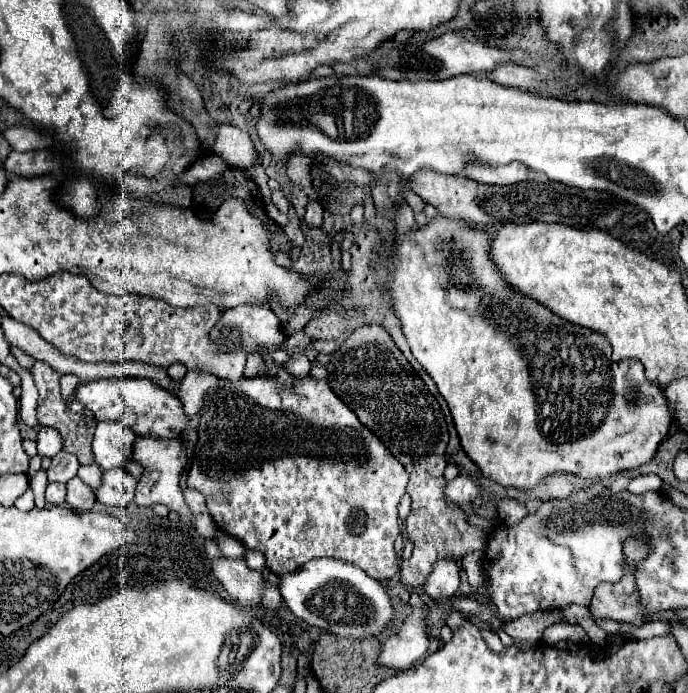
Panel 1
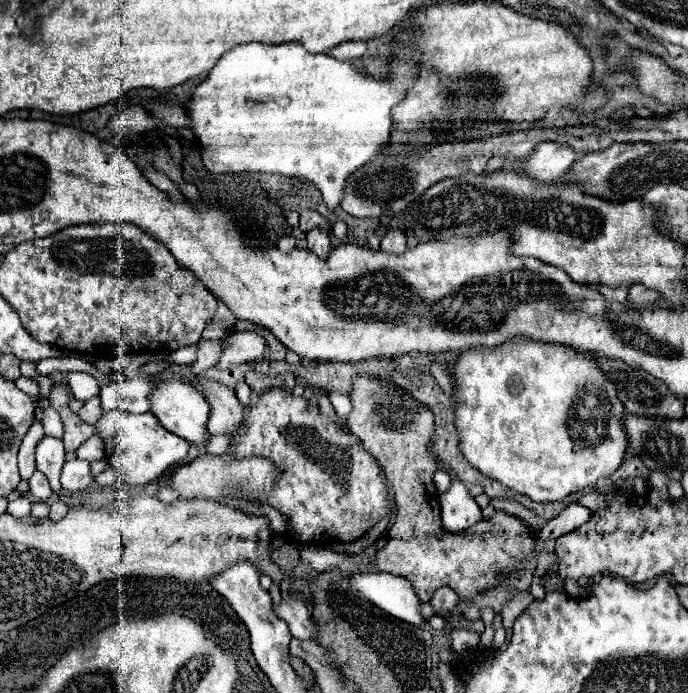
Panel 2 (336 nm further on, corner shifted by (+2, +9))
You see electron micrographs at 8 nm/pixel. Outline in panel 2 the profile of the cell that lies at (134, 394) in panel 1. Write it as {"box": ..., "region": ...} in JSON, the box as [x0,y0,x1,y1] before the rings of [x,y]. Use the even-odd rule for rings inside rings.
{"box":[150,379,210,445],"region":[[[164,379],[156,383],[156,389],[150,393],[150,411],[160,419],[164,429],[170,433],[176,433],[178,437],[186,439],[192,445],[200,445],[206,439],[206,421],[210,413],[210,405],[204,399],[204,395],[190,383],[180,379]]]}

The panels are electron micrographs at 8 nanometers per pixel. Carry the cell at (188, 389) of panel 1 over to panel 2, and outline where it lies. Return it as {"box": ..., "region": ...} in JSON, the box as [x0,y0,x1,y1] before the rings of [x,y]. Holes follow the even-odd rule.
{"box":[216,331,264,369],"region":[[[234,331],[232,337],[228,337],[228,341],[222,343],[222,355],[220,361],[216,363],[218,369],[226,369],[232,365],[240,365],[240,363],[250,363],[256,361],[258,357],[262,357],[264,353],[264,339],[256,333],[248,333],[248,331]]]}

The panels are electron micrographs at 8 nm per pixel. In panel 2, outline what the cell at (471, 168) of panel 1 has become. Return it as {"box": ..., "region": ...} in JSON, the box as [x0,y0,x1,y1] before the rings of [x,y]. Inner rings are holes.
{"box":[518,143,576,183],"region":[[[540,143],[518,169],[530,179],[536,179],[540,183],[554,183],[564,173],[568,173],[568,167],[576,161],[576,153],[572,147],[558,145],[558,143]]]}

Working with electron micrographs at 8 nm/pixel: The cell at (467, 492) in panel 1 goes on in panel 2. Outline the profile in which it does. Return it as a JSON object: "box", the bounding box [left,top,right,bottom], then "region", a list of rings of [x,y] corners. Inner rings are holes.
{"box":[440,479,482,533],"region":[[[460,479],[452,481],[450,489],[440,495],[440,507],[442,507],[442,525],[446,531],[452,533],[464,531],[482,519],[482,511],[476,499],[468,493],[468,489]]]}

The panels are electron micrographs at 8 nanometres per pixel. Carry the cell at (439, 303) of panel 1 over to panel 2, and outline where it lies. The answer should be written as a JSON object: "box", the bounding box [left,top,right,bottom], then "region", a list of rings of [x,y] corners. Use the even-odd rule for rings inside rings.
{"box":[450,337,628,503],"region":[[[512,337],[506,343],[498,345],[498,347],[472,347],[462,351],[460,355],[456,355],[452,367],[450,367],[450,377],[452,377],[452,397],[456,401],[456,419],[454,419],[454,427],[458,431],[458,447],[464,455],[464,459],[476,467],[480,473],[484,473],[486,477],[510,487],[512,491],[518,491],[520,495],[530,497],[536,503],[550,503],[550,501],[562,501],[564,497],[568,497],[570,493],[576,491],[584,491],[586,487],[596,487],[600,479],[608,479],[616,473],[616,469],[624,463],[624,455],[628,451],[628,435],[626,435],[626,427],[624,427],[624,405],[616,395],[616,385],[604,375],[604,371],[600,369],[598,361],[594,359],[592,353],[580,351],[580,349],[572,349],[568,345],[556,345],[556,343],[542,343],[542,341],[534,341],[530,337]]]}

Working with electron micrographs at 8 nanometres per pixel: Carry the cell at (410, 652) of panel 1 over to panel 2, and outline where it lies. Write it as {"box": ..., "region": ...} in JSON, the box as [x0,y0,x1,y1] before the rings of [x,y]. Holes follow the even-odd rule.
{"box":[430,587,458,613],"region":[[[440,587],[434,591],[430,605],[436,609],[436,613],[444,613],[444,611],[452,611],[458,603],[458,595],[450,589],[450,587]]]}

